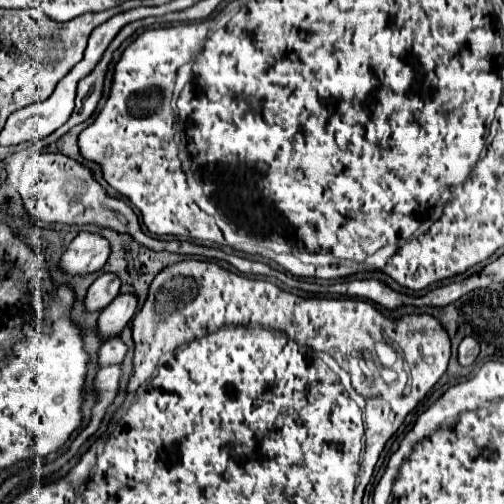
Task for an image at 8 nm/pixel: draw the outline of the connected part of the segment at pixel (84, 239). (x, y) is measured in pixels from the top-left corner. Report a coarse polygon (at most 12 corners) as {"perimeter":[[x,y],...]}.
{"perimeter":[[80,232],[62,256],[68,274],[102,270],[110,242]]}

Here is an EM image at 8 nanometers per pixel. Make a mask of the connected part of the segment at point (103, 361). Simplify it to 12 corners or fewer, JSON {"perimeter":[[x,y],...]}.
{"perimeter":[[120,336],[102,344],[100,366],[122,362],[128,346]]}

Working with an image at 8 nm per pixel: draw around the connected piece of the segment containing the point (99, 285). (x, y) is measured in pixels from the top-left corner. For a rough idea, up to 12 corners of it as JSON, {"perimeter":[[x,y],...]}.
{"perimeter":[[102,274],[86,294],[86,310],[102,310],[118,296],[118,278]]}

